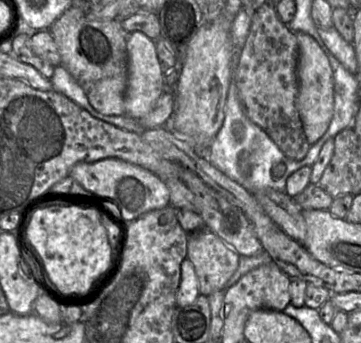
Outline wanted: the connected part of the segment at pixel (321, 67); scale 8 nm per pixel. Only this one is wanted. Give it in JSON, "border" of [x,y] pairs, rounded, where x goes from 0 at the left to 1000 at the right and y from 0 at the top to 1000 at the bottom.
{"border":[[[817,93],[825,120],[825,274],[820,312],[856,420],[873,417],[909,376],[925,324],[922,201],[909,163],[870,108],[845,93]]]}

